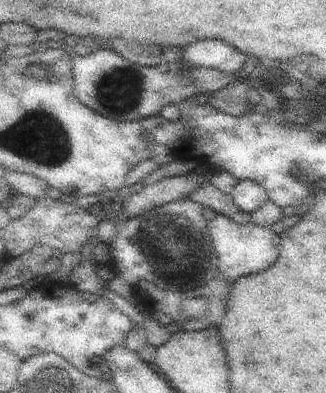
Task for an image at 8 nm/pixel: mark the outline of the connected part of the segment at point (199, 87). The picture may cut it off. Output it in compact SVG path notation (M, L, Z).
M99 49L90 55L72 54L73 89L77 99L92 111L116 121L140 121L151 115L160 115L169 103L194 99L199 93L216 93L239 79L239 73L217 69L190 67L184 63L161 63L157 67L143 67L119 57L115 51Z

